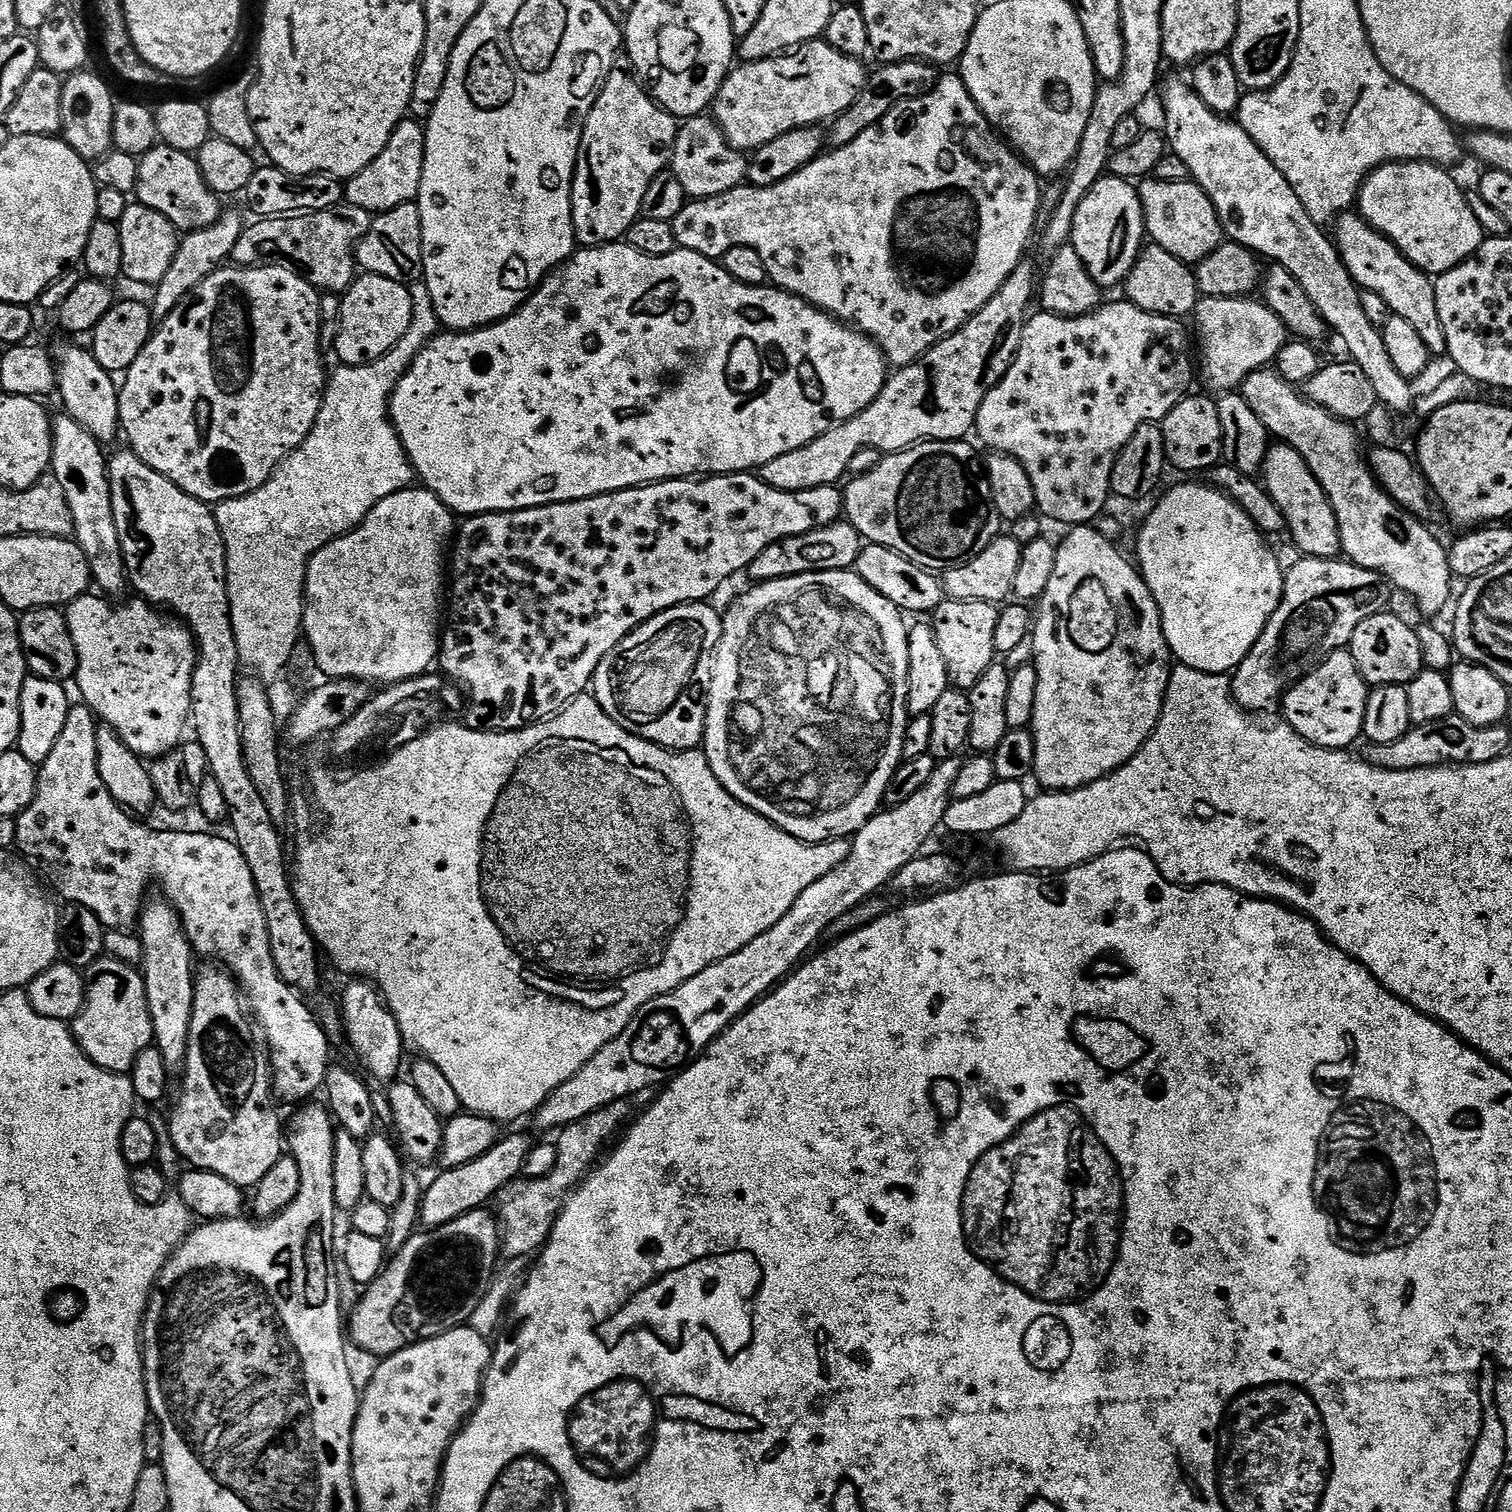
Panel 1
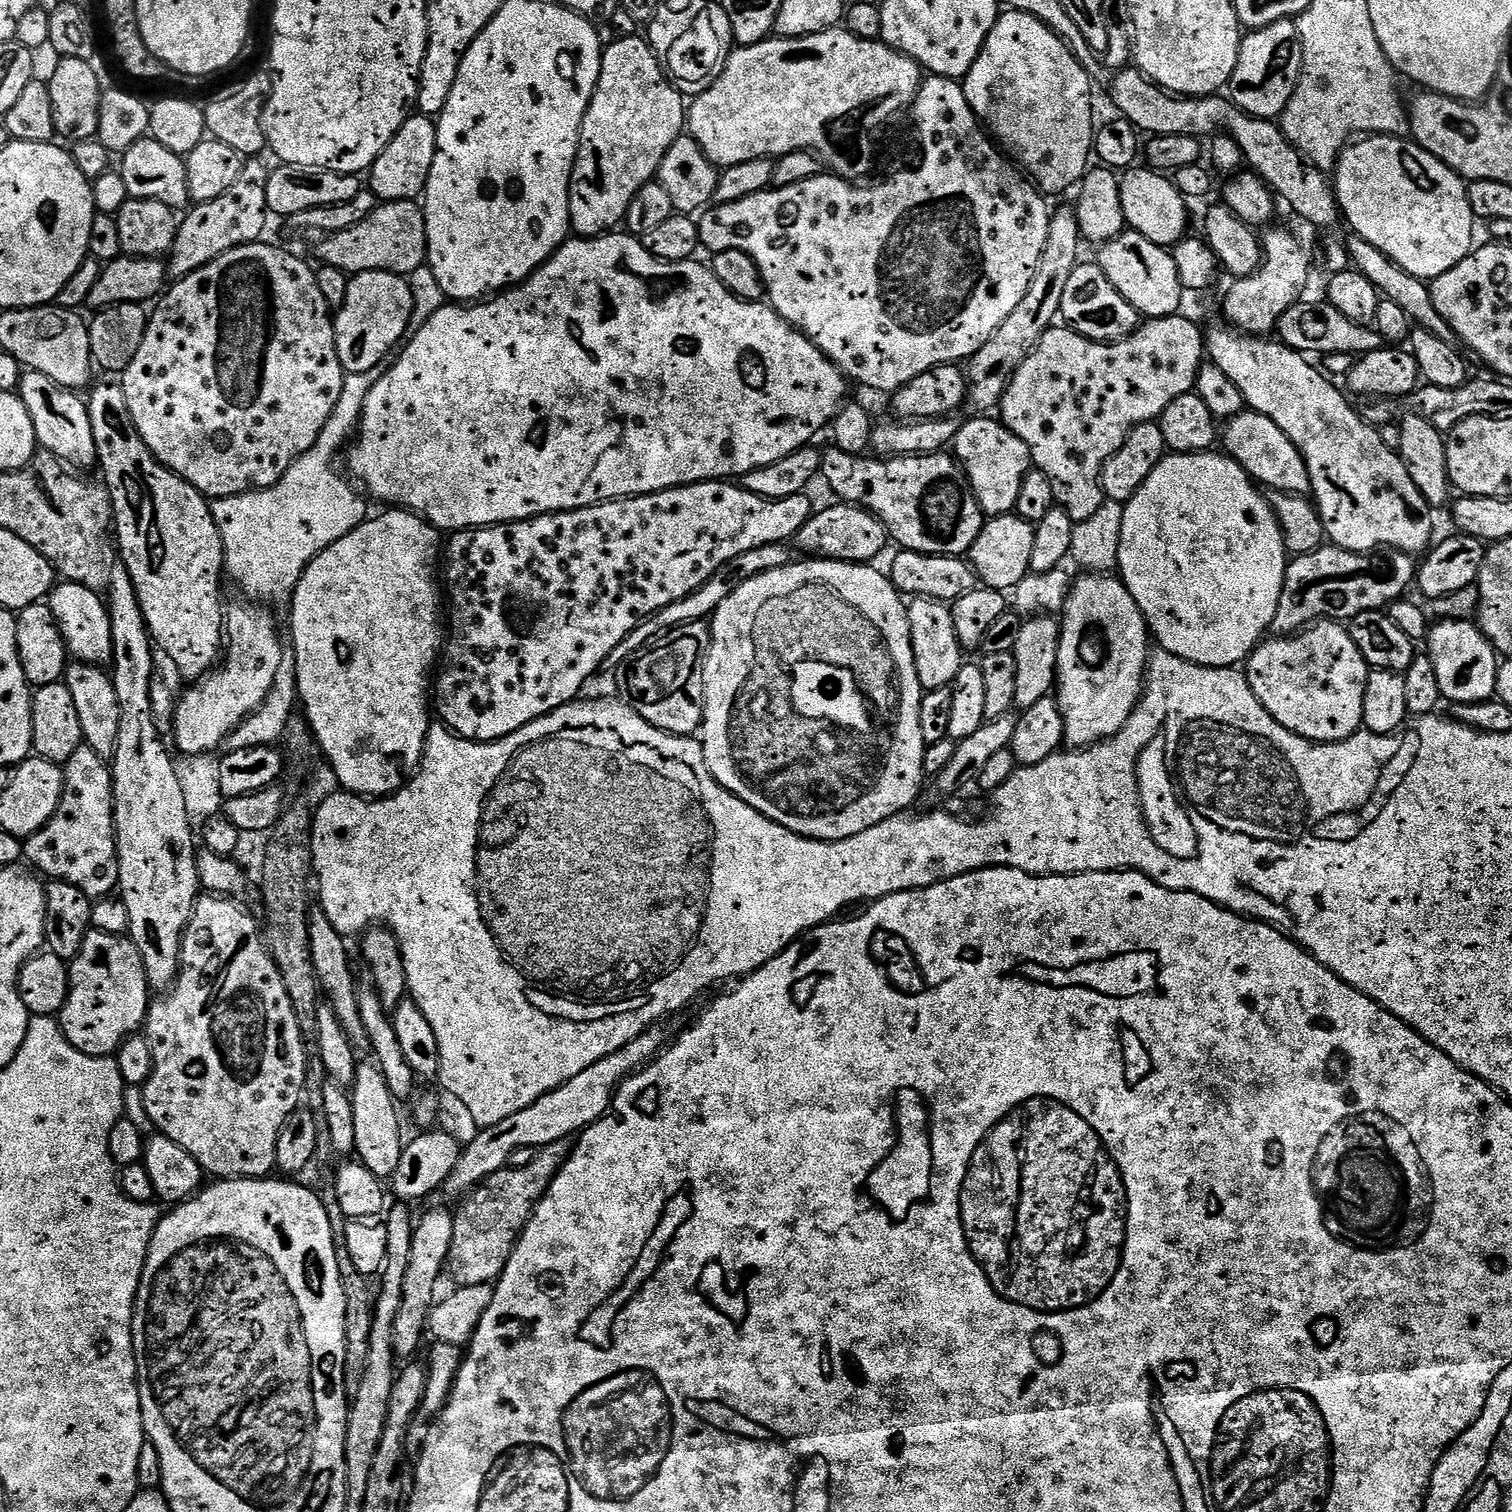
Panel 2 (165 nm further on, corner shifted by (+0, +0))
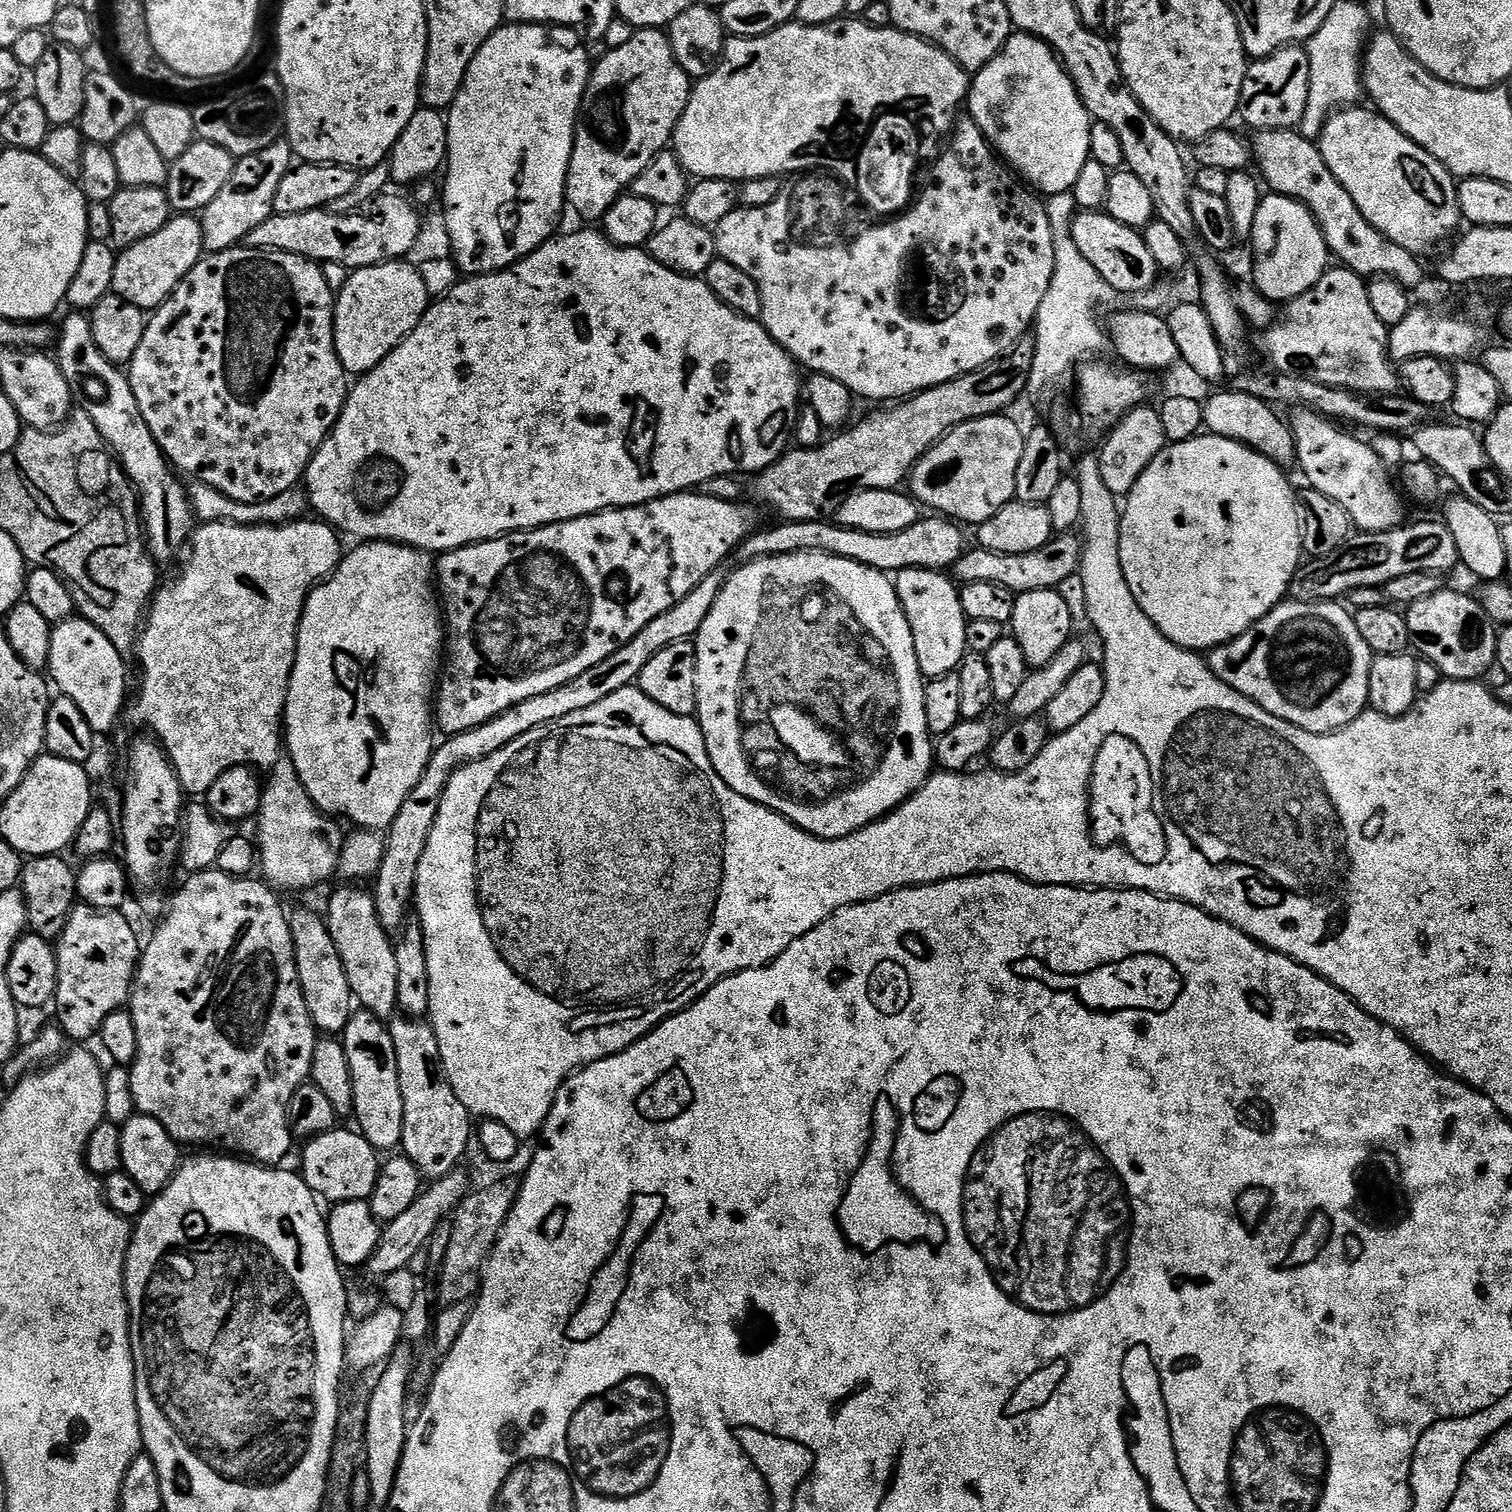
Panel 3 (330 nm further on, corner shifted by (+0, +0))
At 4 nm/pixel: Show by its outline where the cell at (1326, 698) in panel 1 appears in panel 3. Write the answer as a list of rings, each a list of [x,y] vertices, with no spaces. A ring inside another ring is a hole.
[[[1285,598],[1276,605],[1274,610],[1270,610],[1270,614],[1266,614],[1257,624],[1250,626],[1250,630],[1246,630],[1238,638],[1234,638],[1230,642],[1220,644],[1217,648],[1211,649],[1206,656],[1210,670],[1218,678],[1222,678],[1222,682],[1226,682],[1226,686],[1238,690],[1238,694],[1250,698],[1258,706],[1262,706],[1262,710],[1274,714],[1274,718],[1290,722],[1310,734],[1327,736],[1330,732],[1337,732],[1339,728],[1344,728],[1350,722],[1358,719],[1369,707],[1370,666],[1374,659],[1370,646],[1366,646],[1366,641],[1362,638],[1362,634],[1358,634],[1355,615],[1351,611],[1347,612],[1342,605],[1343,603],[1340,602],[1329,602],[1326,600],[1320,600],[1317,604],[1311,604],[1310,602]]]

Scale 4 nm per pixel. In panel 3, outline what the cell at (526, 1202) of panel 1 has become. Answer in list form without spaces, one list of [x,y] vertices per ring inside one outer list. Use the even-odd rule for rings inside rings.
[[[500,1180],[497,1184],[488,1184],[485,1188],[469,1191],[450,1219],[453,1224],[450,1246],[446,1249],[446,1258],[442,1262],[441,1278],[437,1282],[439,1303],[447,1306],[454,1303],[471,1301],[480,1291],[482,1265],[488,1259],[496,1239],[504,1229],[506,1218],[516,1204],[517,1181]]]

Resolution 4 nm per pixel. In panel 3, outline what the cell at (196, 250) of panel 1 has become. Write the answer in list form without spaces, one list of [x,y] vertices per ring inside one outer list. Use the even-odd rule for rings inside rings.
[[[284,138],[266,146],[266,150],[258,150],[258,154],[239,157],[233,163],[230,178],[226,186],[222,186],[218,198],[214,198],[214,202],[210,202],[199,217],[205,249],[209,253],[225,252],[247,241],[250,230],[254,230],[254,226],[262,226],[262,222],[274,214],[274,194],[278,194],[282,178],[293,167],[294,153]]]

